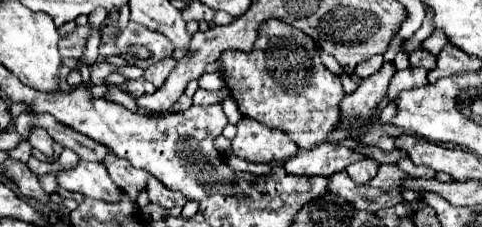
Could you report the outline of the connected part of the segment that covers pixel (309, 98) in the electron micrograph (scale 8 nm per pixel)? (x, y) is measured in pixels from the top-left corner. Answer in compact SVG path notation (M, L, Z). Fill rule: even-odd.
M267 19L259 27L259 37L253 51L223 51L223 81L231 89L239 111L267 127L281 129L301 149L309 149L327 139L327 133L337 125L341 111L339 103L345 97L341 79L333 75L319 59L315 41L303 31ZM273 45L273 53L265 53Z

